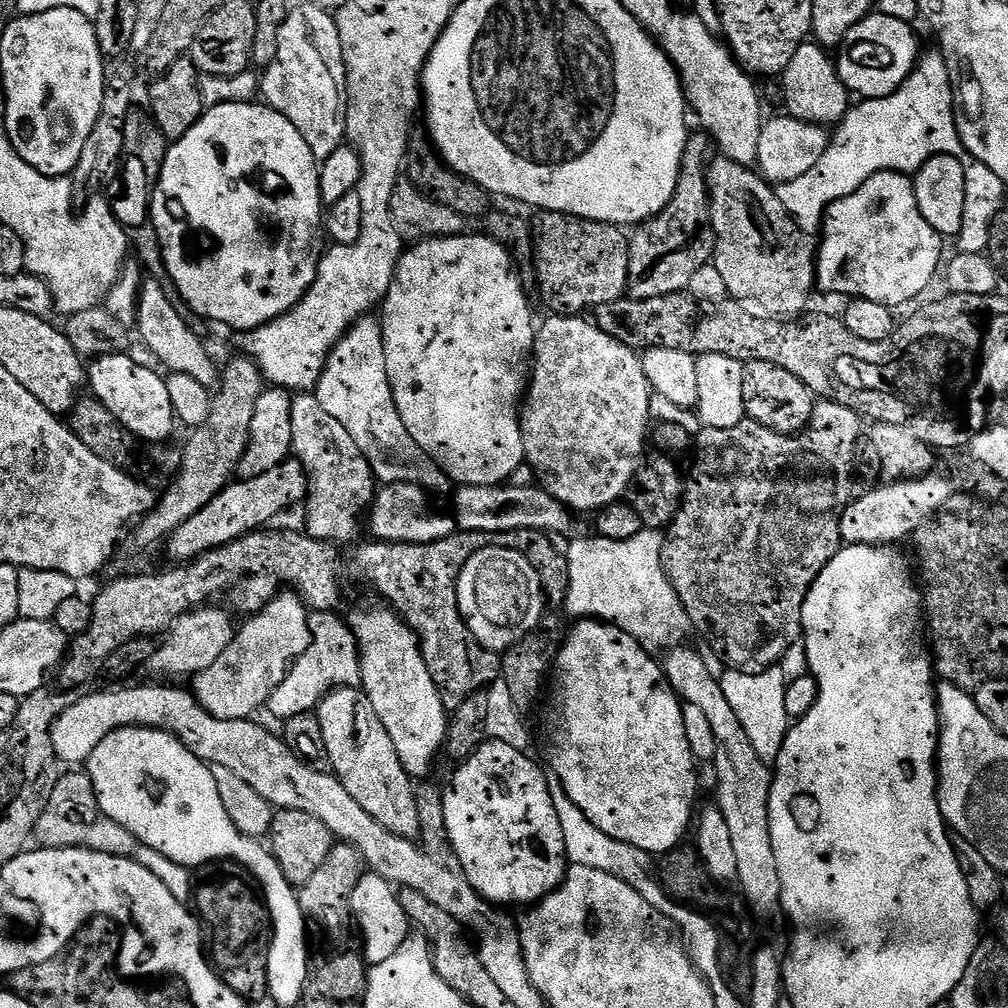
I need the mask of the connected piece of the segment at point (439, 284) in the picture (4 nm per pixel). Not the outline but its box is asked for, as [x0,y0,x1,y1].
[382,234,537,486]

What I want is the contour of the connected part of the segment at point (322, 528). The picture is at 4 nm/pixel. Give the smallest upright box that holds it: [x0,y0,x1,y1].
[292,394,378,546]

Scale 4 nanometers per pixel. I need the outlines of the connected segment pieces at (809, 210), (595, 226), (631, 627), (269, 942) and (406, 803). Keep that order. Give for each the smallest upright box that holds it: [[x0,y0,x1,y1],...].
[[776,51,965,233],[534,212,630,314],[565,529,690,650],[194,860,274,998],[318,687,420,838]]

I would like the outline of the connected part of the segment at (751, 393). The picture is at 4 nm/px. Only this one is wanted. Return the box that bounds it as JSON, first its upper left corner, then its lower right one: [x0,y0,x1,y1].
[743,361,817,436]

